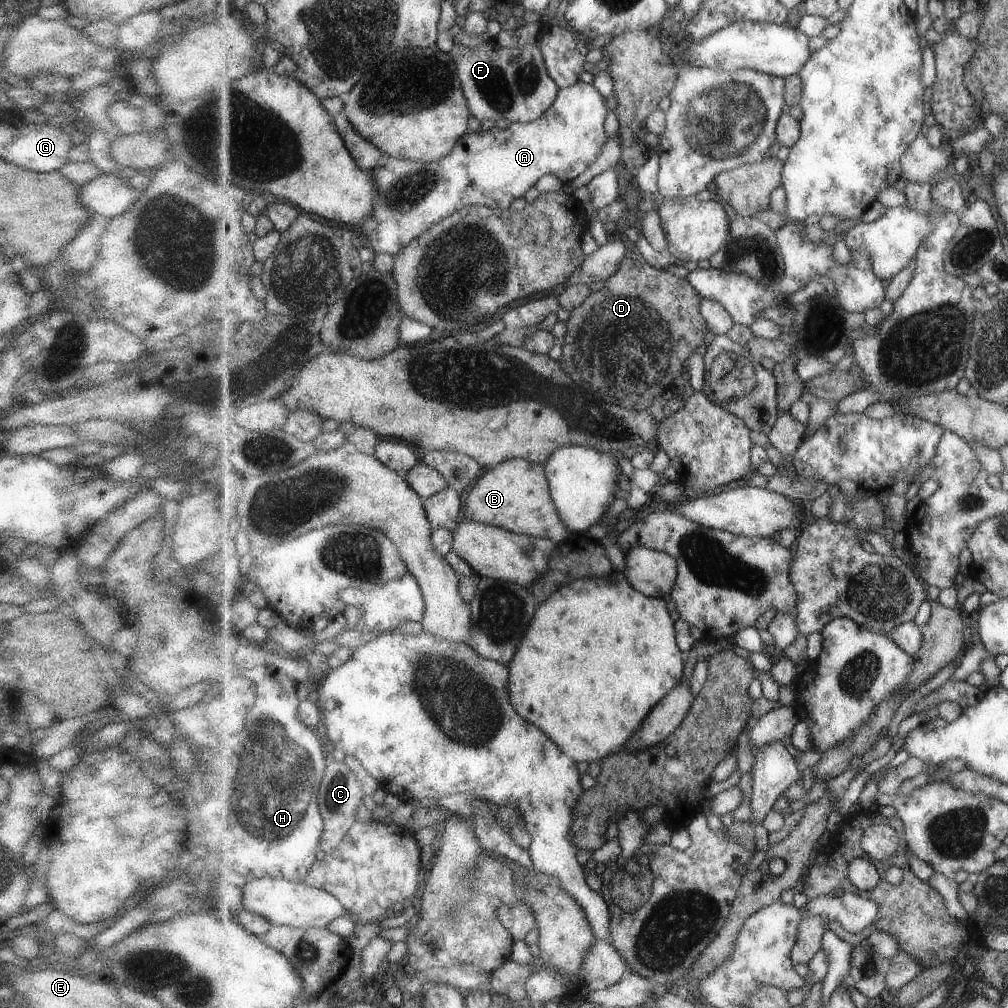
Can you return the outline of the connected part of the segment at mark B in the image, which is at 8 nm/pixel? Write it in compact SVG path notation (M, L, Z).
M523 458L507 460L505 464L483 472L469 490L465 506L464 516L472 521L492 524L519 534L551 538L557 544L571 536L554 503L545 465L533 464Z

